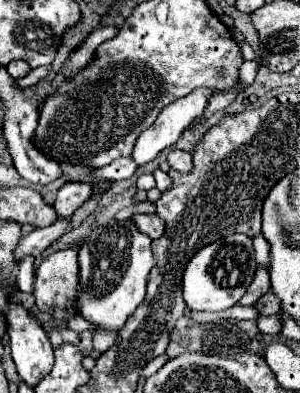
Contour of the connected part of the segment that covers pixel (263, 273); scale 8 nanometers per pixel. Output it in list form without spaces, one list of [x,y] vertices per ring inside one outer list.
[[[260,265],[256,269],[256,275],[248,287],[248,291],[244,293],[244,297],[240,299],[240,305],[254,305],[266,291],[270,289],[270,277],[268,277],[268,267]]]

